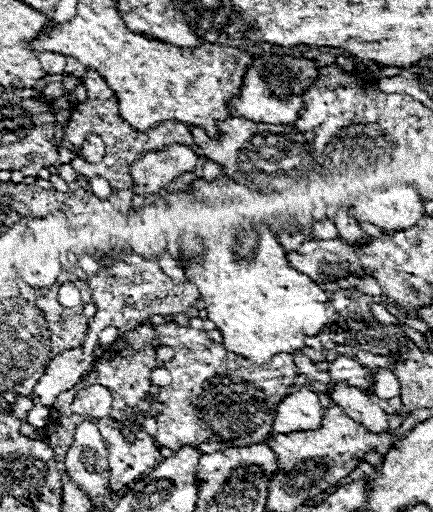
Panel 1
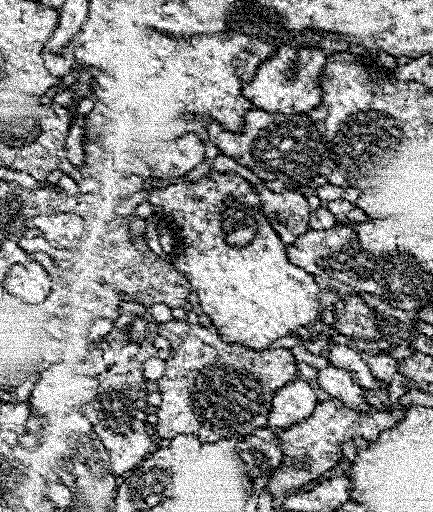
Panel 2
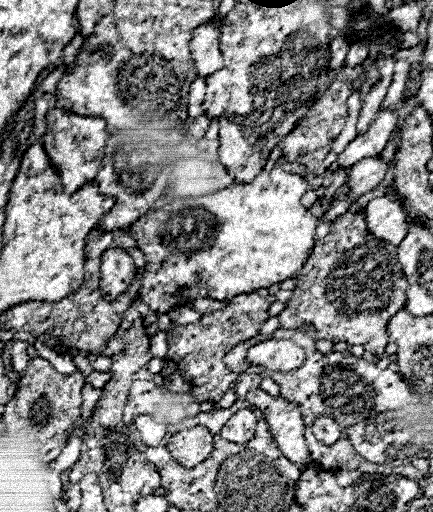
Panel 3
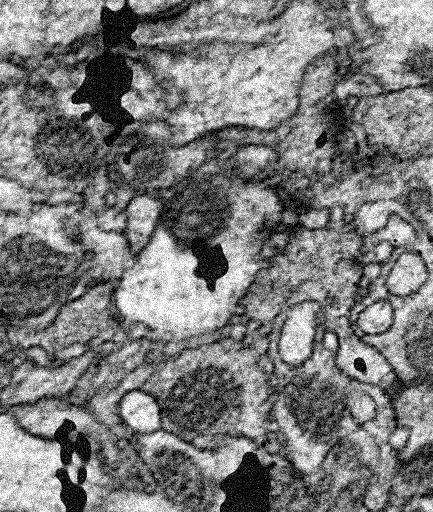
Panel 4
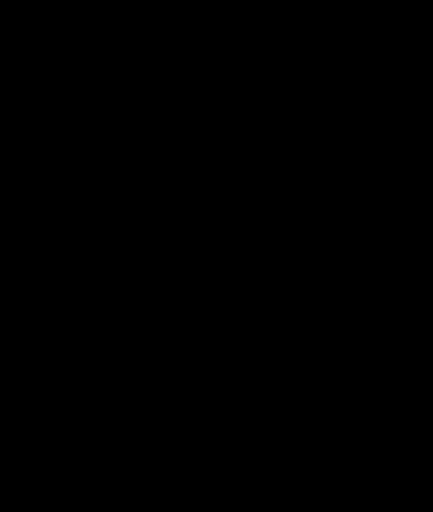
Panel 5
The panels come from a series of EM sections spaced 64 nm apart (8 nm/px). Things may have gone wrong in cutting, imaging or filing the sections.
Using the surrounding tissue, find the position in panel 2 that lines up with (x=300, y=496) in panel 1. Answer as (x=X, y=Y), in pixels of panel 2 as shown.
(x=293, y=489)

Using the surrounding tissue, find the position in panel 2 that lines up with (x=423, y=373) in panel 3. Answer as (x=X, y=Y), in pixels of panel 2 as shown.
(x=152, y=475)

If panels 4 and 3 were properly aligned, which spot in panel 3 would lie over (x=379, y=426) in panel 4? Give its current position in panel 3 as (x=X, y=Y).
(x=344, y=455)

